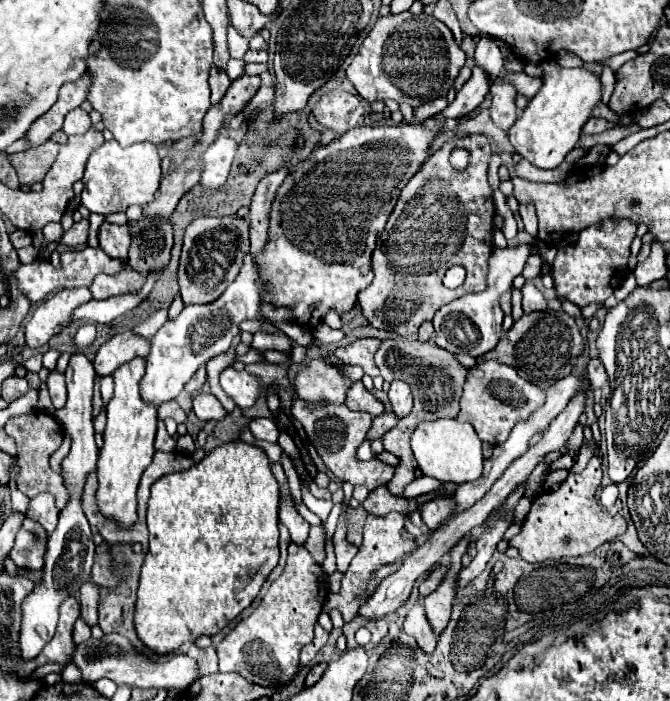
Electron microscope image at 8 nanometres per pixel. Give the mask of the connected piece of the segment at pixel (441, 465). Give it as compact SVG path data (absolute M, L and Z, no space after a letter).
M424 420L420 422L410 438L414 458L424 476L432 476L440 482L472 482L482 476L482 442L476 436L472 424L458 420Z

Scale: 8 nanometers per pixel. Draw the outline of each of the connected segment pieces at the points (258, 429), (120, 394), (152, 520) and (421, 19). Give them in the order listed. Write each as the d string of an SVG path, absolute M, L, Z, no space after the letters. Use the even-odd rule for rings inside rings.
M256 418L250 422L250 432L254 434L256 440L266 440L266 442L278 442L280 430L270 418Z
M136 356L130 362L118 366L112 372L114 396L106 406L108 424L104 430L104 446L98 454L98 508L104 516L114 518L122 526L132 526L136 520L136 488L142 472L152 462L154 454L154 436L158 422L158 406L148 404L140 396L140 380L144 376L146 360Z
M240 438L230 440L230 442L214 448L212 452L206 454L206 458L202 458L198 464L194 464L192 468L188 468L186 472L162 476L152 486L152 494L150 494L150 500L148 500L150 550L146 554L146 560L144 560L144 566L142 566L142 574L140 574L138 600L136 600L136 616L134 616L136 632L138 632L140 640L146 646L150 646L158 654L168 654L168 652L180 648L184 642L194 642L202 634L206 634L206 636L216 634L230 620L234 620L246 606L250 606L250 602L256 598L260 586L264 584L266 576L278 564L278 556L280 556L280 552L278 552L278 498L280 498L280 488L278 488L278 482L276 482L276 478L274 478L274 474L270 470L270 458L266 456L266 452L260 446L248 444L248 442L240 440ZM250 570L256 570L256 574L248 576Z
M402 12L378 18L376 26L346 68L346 78L370 104L376 100L396 100L398 104L416 108L428 100L446 96L464 62L464 52L442 22L434 16Z

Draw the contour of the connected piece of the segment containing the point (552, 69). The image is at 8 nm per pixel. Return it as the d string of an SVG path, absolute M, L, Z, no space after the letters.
M556 60L542 62L542 86L528 102L522 116L508 130L510 144L516 152L538 168L556 168L564 156L576 148L580 130L592 116L592 110L602 102L600 76L588 68L562 68Z

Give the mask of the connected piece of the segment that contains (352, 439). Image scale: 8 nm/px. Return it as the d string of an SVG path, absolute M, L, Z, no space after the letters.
M294 398L292 408L290 408L290 418L296 420L304 428L310 442L318 450L320 458L324 460L324 464L332 470L332 474L336 478L350 482L354 486L364 484L364 486L368 486L368 490L374 490L376 486L390 482L390 478L394 476L394 466L380 462L376 456L368 462L362 462L356 456L358 446L364 442L364 438L370 430L370 424L372 424L372 416L368 412L354 412L346 404L320 404L320 406L316 406L316 404L308 404L304 400Z

